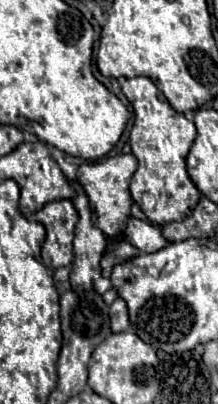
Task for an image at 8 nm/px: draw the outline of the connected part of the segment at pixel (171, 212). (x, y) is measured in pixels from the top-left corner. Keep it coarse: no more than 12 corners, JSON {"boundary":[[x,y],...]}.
{"boundary":[[145,76],[123,80],[139,162],[129,192],[157,226],[201,198],[185,168],[197,136]]}

